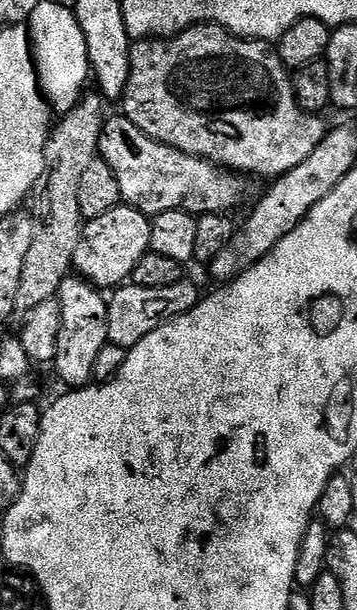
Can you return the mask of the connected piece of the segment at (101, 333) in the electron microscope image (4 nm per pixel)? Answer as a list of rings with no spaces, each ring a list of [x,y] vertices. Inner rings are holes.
[[[71,275],[61,284],[56,298],[61,308],[61,327],[59,329],[59,347],[52,361],[57,368],[61,381],[70,390],[86,388],[93,381],[95,359],[99,351],[109,344],[107,331],[107,311],[109,303],[106,294],[80,275]]]

